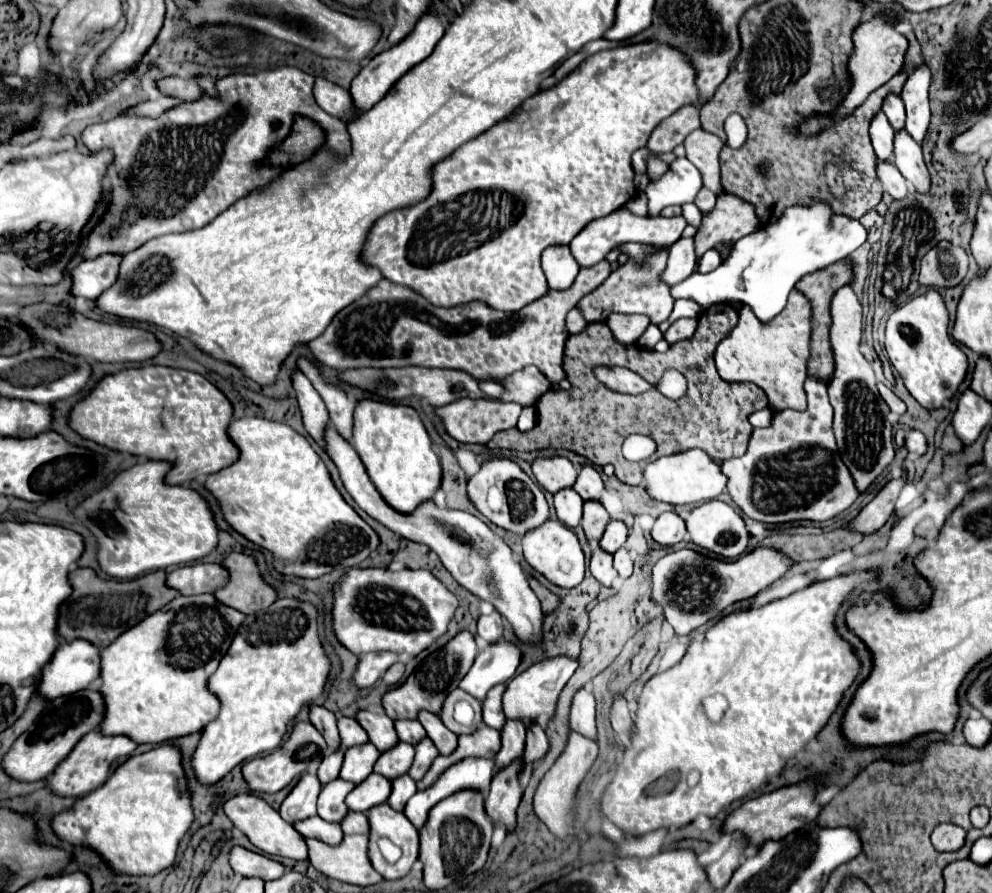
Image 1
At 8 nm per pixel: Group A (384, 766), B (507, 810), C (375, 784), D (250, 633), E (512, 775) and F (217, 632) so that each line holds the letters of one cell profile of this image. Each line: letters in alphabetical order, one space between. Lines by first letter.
A
B E
C
D
F

